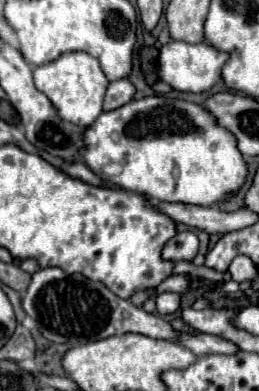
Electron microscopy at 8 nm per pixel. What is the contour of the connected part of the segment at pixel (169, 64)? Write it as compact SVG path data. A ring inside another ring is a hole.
M170 41L160 51L160 79L166 81L170 87L178 91L190 91L190 93L202 93L212 89L220 81L220 73L224 63L228 61L228 53L214 49L208 43L186 43L186 41Z

